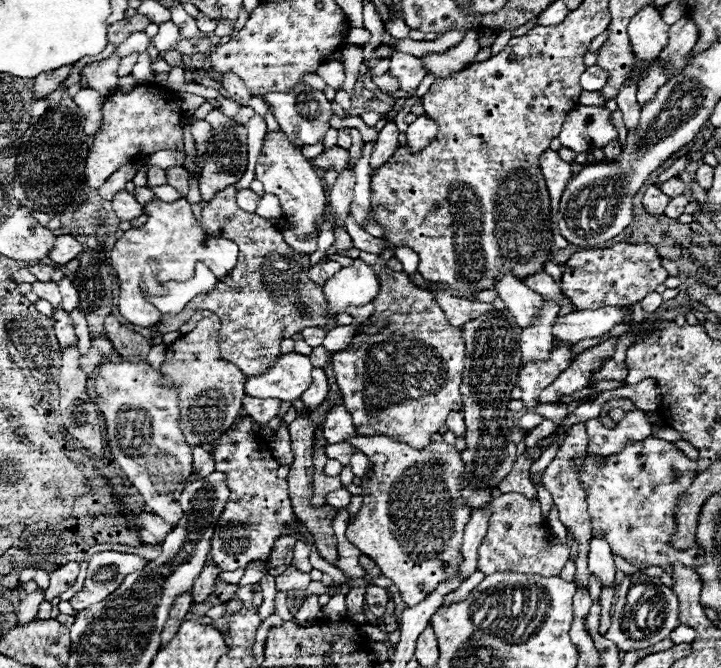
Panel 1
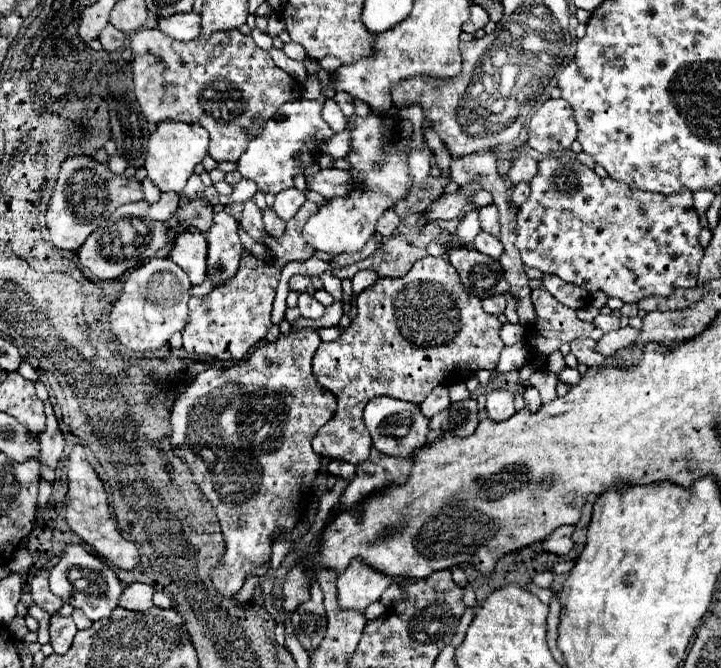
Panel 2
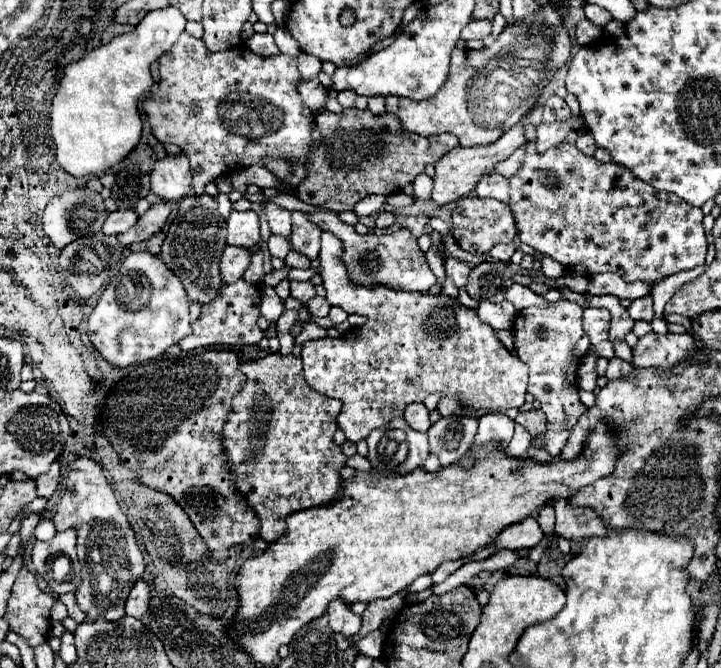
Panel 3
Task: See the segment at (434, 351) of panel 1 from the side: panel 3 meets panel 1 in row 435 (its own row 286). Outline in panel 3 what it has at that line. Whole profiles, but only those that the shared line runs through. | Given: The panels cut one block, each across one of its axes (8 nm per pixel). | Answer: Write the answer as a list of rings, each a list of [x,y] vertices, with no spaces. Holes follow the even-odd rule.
[[[312,212],[310,220],[316,222],[322,230],[328,230],[336,234],[344,242],[344,262],[348,268],[348,276],[354,284],[360,286],[388,286],[394,290],[412,290],[412,292],[424,292],[430,290],[436,284],[436,276],[432,274],[424,252],[418,248],[416,238],[410,234],[410,230],[400,228],[396,232],[384,232],[384,234],[356,234],[354,226],[340,222],[330,212]]]

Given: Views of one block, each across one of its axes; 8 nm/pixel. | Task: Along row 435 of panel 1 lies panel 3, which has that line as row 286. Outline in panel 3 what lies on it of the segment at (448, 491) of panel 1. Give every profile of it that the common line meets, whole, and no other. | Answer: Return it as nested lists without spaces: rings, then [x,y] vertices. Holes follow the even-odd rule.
[[[322,232],[318,272],[324,280],[326,298],[330,304],[340,306],[348,314],[364,314],[368,318],[364,326],[350,328],[338,338],[326,336],[302,344],[306,382],[316,392],[342,400],[338,428],[344,430],[350,442],[368,438],[372,430],[386,426],[388,418],[400,418],[408,404],[424,402],[424,398],[434,392],[440,392],[442,396],[454,394],[460,400],[460,406],[472,410],[498,412],[508,408],[520,408],[524,404],[528,384],[526,364],[502,346],[502,342],[496,338],[496,332],[488,324],[484,324],[474,310],[464,308],[460,302],[448,298],[444,292],[426,296],[420,292],[398,292],[386,286],[356,286],[354,282],[350,282],[342,262],[342,240],[330,232]]]

